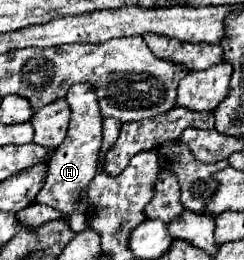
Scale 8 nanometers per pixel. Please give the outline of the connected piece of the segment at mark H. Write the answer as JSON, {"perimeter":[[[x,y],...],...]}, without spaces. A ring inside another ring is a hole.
{"perimeter":[[[88,84],[72,86],[66,94],[66,100],[72,108],[70,128],[64,142],[58,146],[56,154],[48,162],[48,176],[46,176],[44,188],[36,196],[36,202],[58,210],[62,214],[62,220],[68,222],[68,214],[74,214],[74,212],[84,214],[88,208],[86,188],[90,180],[96,176],[98,152],[102,144],[102,116],[98,110],[98,96]]]}

